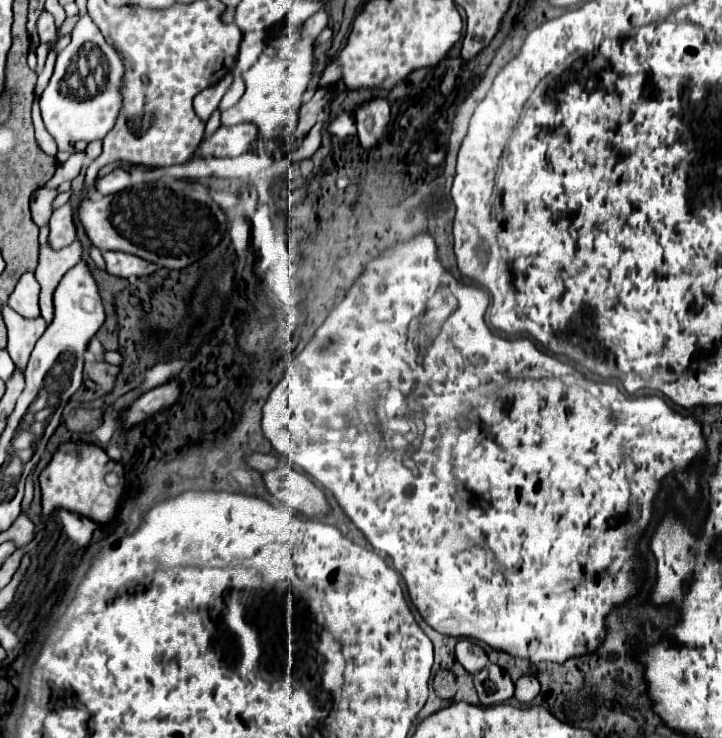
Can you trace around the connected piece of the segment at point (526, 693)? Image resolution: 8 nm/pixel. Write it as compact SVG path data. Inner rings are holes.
M525 674L515 682L515 698L519 702L531 702L539 694L539 680L533 674Z

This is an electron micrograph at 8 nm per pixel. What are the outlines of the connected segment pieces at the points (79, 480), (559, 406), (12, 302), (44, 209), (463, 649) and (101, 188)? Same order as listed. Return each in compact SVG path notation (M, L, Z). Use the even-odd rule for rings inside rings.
M61 444L47 468L39 476L43 494L43 518L49 522L57 510L69 510L99 524L111 524L117 518L119 502L125 490L125 474L119 462L113 462L105 450L93 444Z
M421 234L421 236L413 238L413 240L407 240L407 242L397 244L395 248L387 250L383 258L373 260L373 262L367 266L367 270L361 274L361 278L359 278L359 280L353 284L353 288L347 292L345 300L343 300L335 310L331 310L331 314L327 316L327 320L323 322L323 326L315 332L315 336L311 338L311 342L303 348L303 352L299 352L299 354L287 364L287 370L285 370L283 380L273 388L273 392L269 394L269 398L267 398L265 406L263 406L263 420L261 420L261 426L263 426L263 434L265 434L267 440L273 444L273 448L275 448L279 454L287 456L295 466L299 466L301 470L305 470L309 476L313 476L321 486L325 486L327 490L331 490L333 496L337 498L337 502L341 504L341 508L345 510L345 514L351 518L351 522L365 534L365 538L369 540L369 544L371 544L375 550L387 552L387 554L393 558L395 570L399 570L399 574L403 576L403 580L405 580L405 584L407 584L407 590L409 590L409 596L411 596L413 604L417 606L419 614L423 616L423 620L425 620L433 630L437 630L437 632L441 632L441 634L447 634L447 636L457 636L457 638L475 638L475 640L485 642L485 644L489 644L489 646L493 646L493 648L499 648L499 650L503 650L503 652L507 652L507 654L511 654L511 656L527 658L527 660L531 660L531 662L541 662L541 660L549 660L549 662L565 662L565 660L571 658L571 656L581 656L581 654L585 654L585 652L593 652L593 650L601 644L601 640L605 638L603 618L605 618L605 614L609 612L609 608L611 608L613 604L625 602L629 596L635 594L635 590L637 590L637 586L639 586L639 576L635 576L635 574L639 574L639 572L635 572L635 570L637 570L637 562L635 562L635 556L633 556L633 554L635 554L635 546L629 544L629 534L641 534L641 532L647 528L647 524L649 524L649 520L651 520L653 494L657 492L659 482L663 480L663 476L675 472L675 478L683 484L685 494L687 494L689 498L695 498L695 496L697 496L697 490L699 490L699 478L697 478L697 476L691 476L687 470L689 470L689 466L695 462L697 456L705 454L705 438L703 438L703 434L701 434L701 424L699 424L693 416L681 416L681 414L677 414L677 412L675 412L673 408L669 408L669 406L665 404L665 400L659 398L659 396L627 398L627 396L623 396L621 392L617 392L617 388L613 388L611 384L605 384L605 382L599 382L599 384L597 384L597 382L589 382L589 380L583 378L583 374L579 374L579 372L577 372L575 368L571 368L569 364L563 364L563 362L559 362L559 360L553 358L553 356L541 354L541 352L535 348L535 344L533 344L531 340L517 340L517 344L515 344L515 342L509 342L509 340L503 340L503 338L493 336L491 330L485 326L485 320L483 320L485 308L487 308L487 294L485 294L481 288L477 288L477 286L469 286L469 284L463 284L463 282L455 280L455 278L441 266L441 262L437 260L437 248L435 248L435 242L433 242L433 238L431 238L429 234ZM431 316L449 316L449 318L445 318L445 320L441 320L441 322L431 322L431 320L433 320ZM507 372L523 372L523 374L517 376L517 378L511 378L511 380L505 384L503 391L493 391L501 390L500 388L489 389L489 387L494 386L493 380L495 380L495 376L502 376L504 378L503 374L507 374ZM363 390L383 392L383 394L375 400L373 414L375 414L377 428L379 428L379 432L381 432L381 436L383 436L383 444L385 444L385 446L379 446L379 444L377 444L377 446L371 446L371 442L367 442L365 436L363 436L363 434L357 430L357 426L351 422L351 414L345 414L345 416L341 418L341 394L343 394L343 400L345 400L345 396L349 396L349 392L351 392L351 394L353 394L353 392L355 392L355 394L361 394Z
M27 272L21 276L13 294L9 296L9 306L25 318L35 318L35 316L39 316L37 298L39 298L39 284L37 284L33 272Z
M37 188L31 192L31 202L29 202L29 210L31 210L31 220L43 228L49 224L49 218L53 214L53 200L57 198L57 188Z
M459 640L457 642L455 658L471 674L481 672L481 668L485 668L485 664L489 662L485 650L481 646L477 646L475 642L471 642L471 640Z
M113 170L111 174L103 176L97 182L97 192L101 196L109 196L113 192L121 192L121 188L129 188L131 184L131 176L125 170Z

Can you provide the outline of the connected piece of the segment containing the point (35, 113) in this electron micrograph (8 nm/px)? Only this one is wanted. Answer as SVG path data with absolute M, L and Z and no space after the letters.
M36 84L35 87L35 100L32 106L32 121L34 125L35 138L40 148L46 154L55 157L58 149L53 138L51 138L51 135L47 132L47 130L45 130L45 126L43 124L42 117L41 117L40 107L38 104L38 97L46 88L47 84L45 84L45 86L41 88L41 92L39 92L39 94L37 94L37 86L39 86L39 84Z

